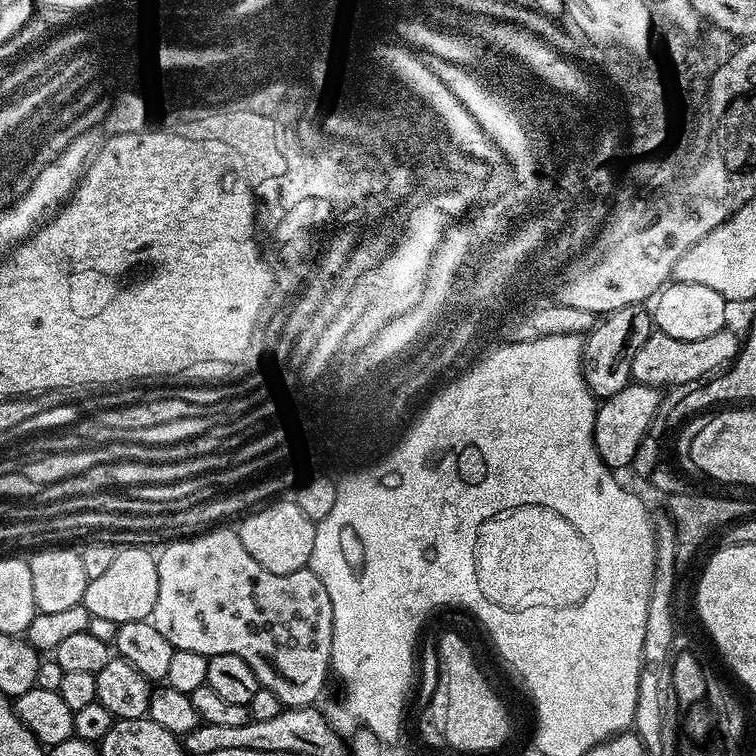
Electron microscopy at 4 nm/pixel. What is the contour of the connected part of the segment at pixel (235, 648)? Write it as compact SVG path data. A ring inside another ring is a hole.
M209 530L203 534L197 534L191 538L182 540L174 540L163 545L162 551L156 556L156 569L158 570L158 598L154 602L154 610L151 614L152 625L154 630L158 630L158 634L162 634L162 638L166 638L166 642L170 642L175 650L194 650L194 654L202 654L203 656L217 656L218 654L238 654L238 658L242 658L250 666L250 670L254 670L254 674L258 678L261 688L268 688L274 694L278 694L281 705L284 708L307 708L317 703L316 699L324 692L324 683L330 677L330 665L332 663L332 631L334 630L334 610L330 606L330 594L326 594L326 586L322 586L319 575L313 572L311 567L305 566L299 568L296 572L271 572L263 568L258 562L254 562L254 558L250 558L250 554L246 550L246 546L242 546L239 535L235 531L232 532L216 532L220 530Z

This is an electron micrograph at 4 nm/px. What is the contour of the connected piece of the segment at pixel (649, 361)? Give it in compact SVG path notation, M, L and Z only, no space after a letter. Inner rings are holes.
M728 326L718 334L710 334L710 338L698 338L694 342L670 338L670 334L659 330L653 331L652 336L646 338L646 342L642 342L642 346L634 354L632 380L638 384L653 386L665 386L664 384L695 385L697 382L719 373L725 366L731 365L740 352L741 343L741 337L739 335L736 337L731 332L731 327Z

